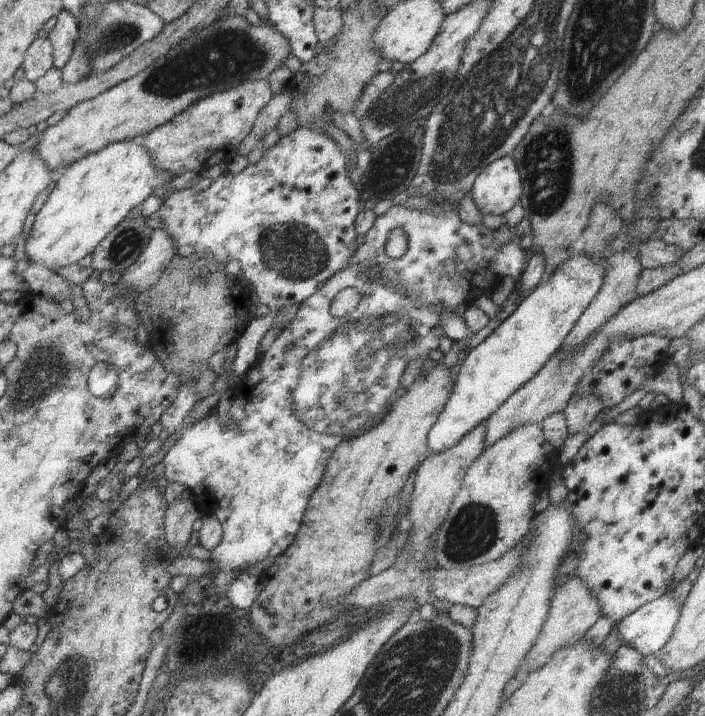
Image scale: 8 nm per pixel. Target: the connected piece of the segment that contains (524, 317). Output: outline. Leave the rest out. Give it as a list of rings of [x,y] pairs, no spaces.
[[[579,255],[578,257],[570,256],[568,260],[562,264],[553,275],[548,275],[545,278],[545,283],[539,286],[533,293],[530,293],[526,298],[523,298],[519,304],[517,310],[506,319],[482,344],[478,345],[469,354],[465,363],[463,364],[459,376],[456,380],[454,392],[451,399],[448,401],[447,407],[444,409],[443,415],[440,417],[436,426],[432,429],[429,436],[430,452],[433,453],[443,453],[455,446],[458,446],[462,439],[470,435],[475,428],[478,428],[482,423],[486,423],[514,396],[519,390],[524,388],[525,384],[528,384],[531,380],[534,380],[544,370],[544,367],[550,362],[554,355],[557,354],[559,348],[562,346],[563,342],[566,340],[568,334],[571,332],[571,328],[579,322],[579,318],[583,315],[583,312],[587,310],[592,299],[598,295],[599,290],[603,286],[605,279],[605,258],[600,263],[593,263],[586,255]]]

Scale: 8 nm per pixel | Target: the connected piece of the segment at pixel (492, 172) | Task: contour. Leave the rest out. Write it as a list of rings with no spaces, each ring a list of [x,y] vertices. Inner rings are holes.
[[[504,157],[491,164],[476,181],[472,195],[484,215],[508,214],[521,204],[524,177],[516,159]]]

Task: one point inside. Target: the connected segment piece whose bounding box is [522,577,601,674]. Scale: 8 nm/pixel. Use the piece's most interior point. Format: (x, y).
(574, 609)

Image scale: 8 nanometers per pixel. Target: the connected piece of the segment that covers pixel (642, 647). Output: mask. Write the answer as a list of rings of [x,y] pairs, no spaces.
[[[664,594],[624,617],[616,634],[622,644],[634,647],[641,655],[655,654],[672,636],[682,605]]]

